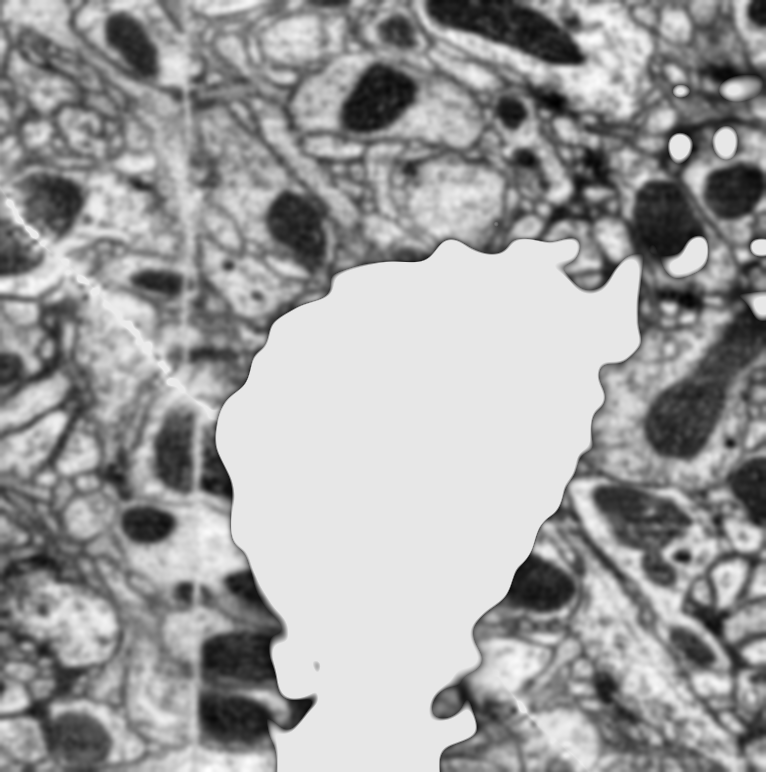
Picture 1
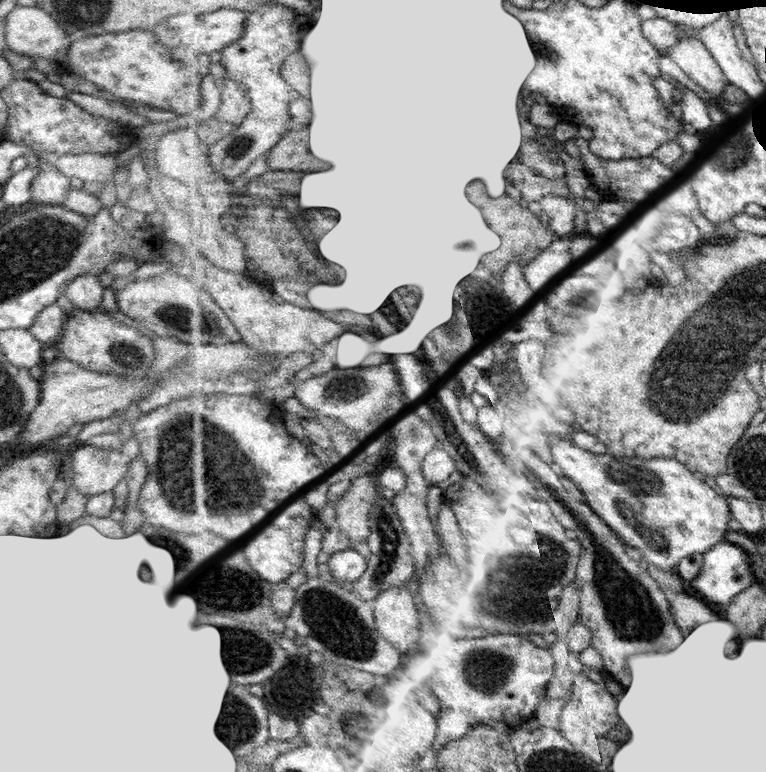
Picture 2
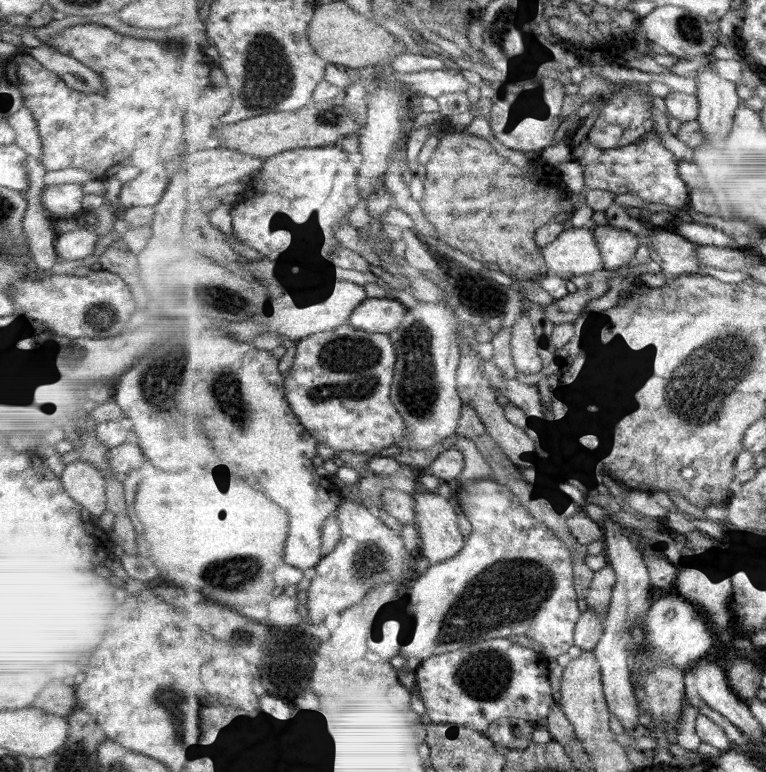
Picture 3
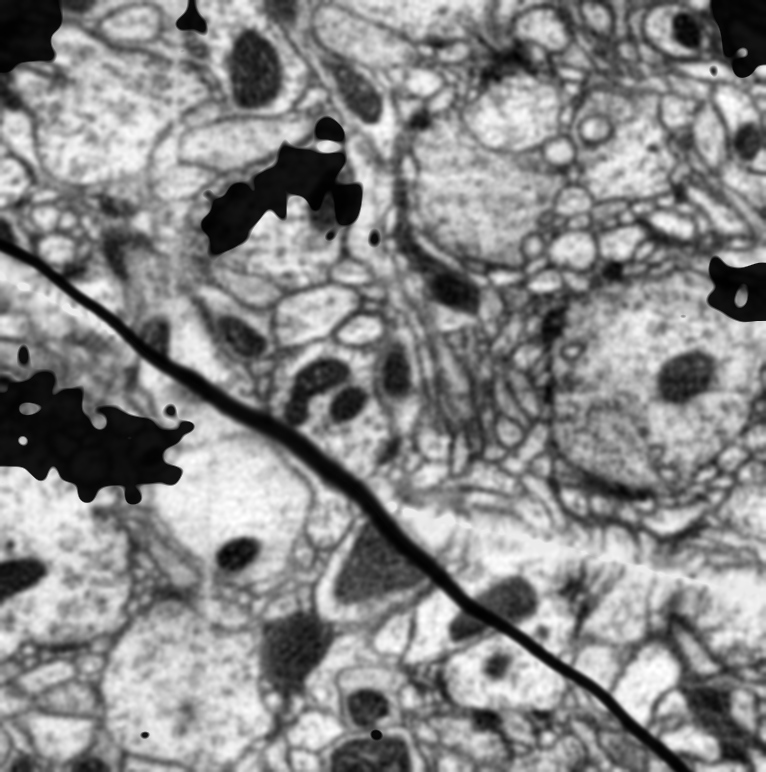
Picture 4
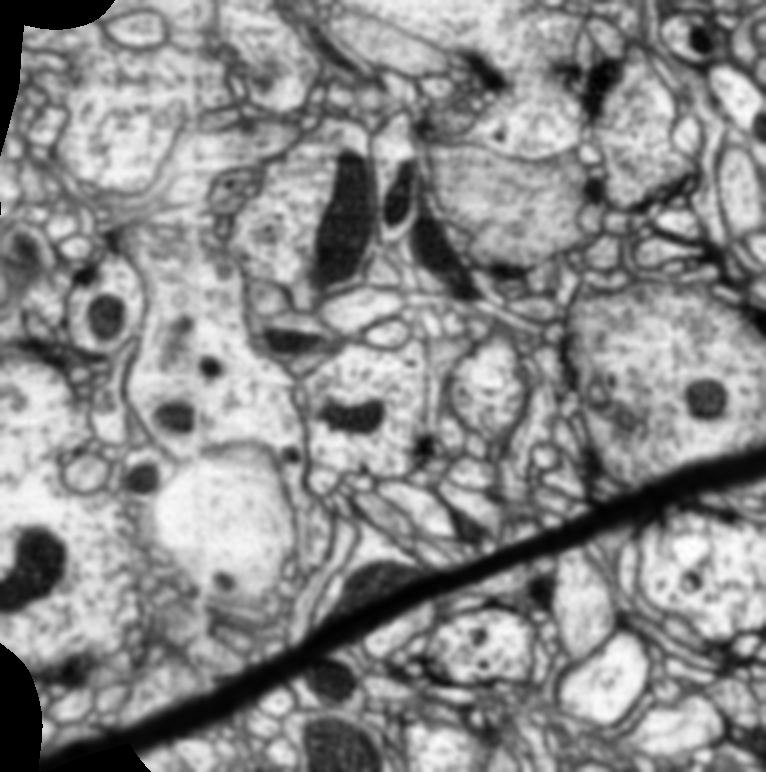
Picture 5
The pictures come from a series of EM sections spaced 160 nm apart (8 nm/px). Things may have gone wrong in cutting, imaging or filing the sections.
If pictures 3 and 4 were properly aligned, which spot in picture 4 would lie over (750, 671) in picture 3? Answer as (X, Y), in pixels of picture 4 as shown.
(751, 684)

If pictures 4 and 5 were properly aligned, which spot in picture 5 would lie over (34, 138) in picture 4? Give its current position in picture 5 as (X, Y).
(53, 136)

